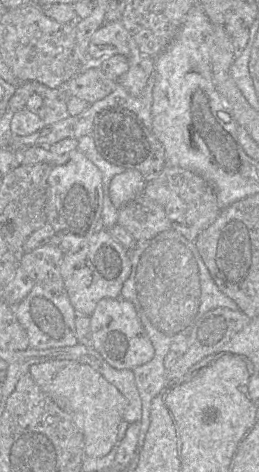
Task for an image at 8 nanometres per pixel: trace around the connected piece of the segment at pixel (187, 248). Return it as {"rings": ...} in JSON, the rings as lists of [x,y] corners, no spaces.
{"rings":[[[172,229],[161,232],[154,238],[137,241],[135,246],[131,250],[128,250],[128,256],[131,264],[131,272],[123,284],[120,298],[127,300],[134,305],[141,324],[155,350],[154,357],[151,361],[132,369],[135,384],[142,403],[142,416],[140,420],[140,430],[137,443],[138,451],[143,446],[149,428],[150,407],[152,400],[168,384],[168,371],[164,367],[163,362],[172,344],[175,343],[178,338],[182,338],[184,336],[189,337],[189,334],[197,321],[211,309],[224,307],[236,310],[238,307],[232,299],[219,290],[201,259],[195,244],[188,241]]]}

